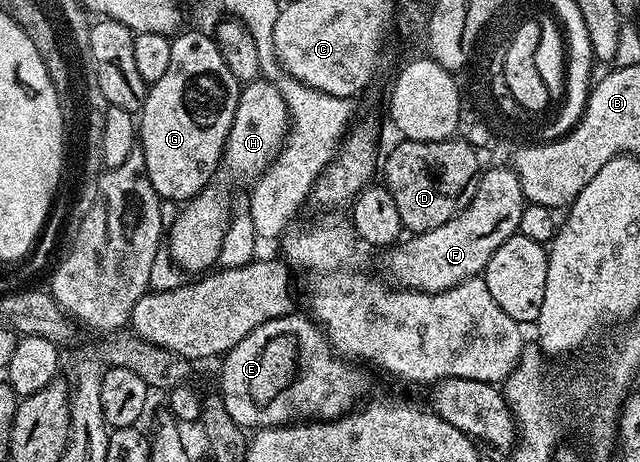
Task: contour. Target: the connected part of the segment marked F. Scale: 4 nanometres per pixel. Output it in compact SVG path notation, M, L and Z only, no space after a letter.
M514 167L491 168L488 172L486 169L465 210L449 218L449 222L412 235L407 238L411 240L404 239L390 249L391 257L387 260L390 283L412 288L415 292L444 292L461 282L476 279L489 266L489 258L497 254L498 248L518 233L524 203L521 182Z

